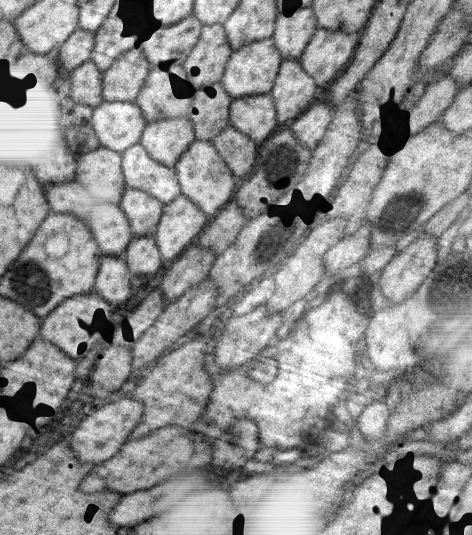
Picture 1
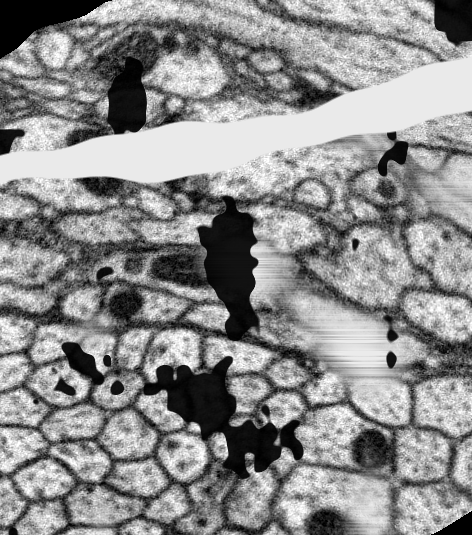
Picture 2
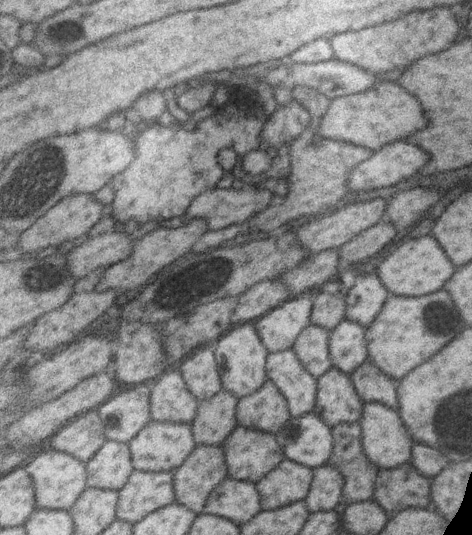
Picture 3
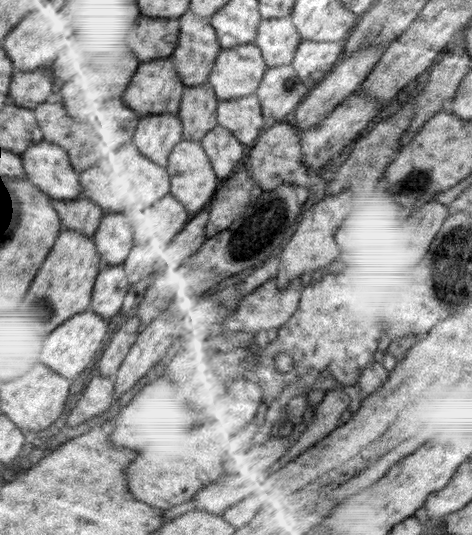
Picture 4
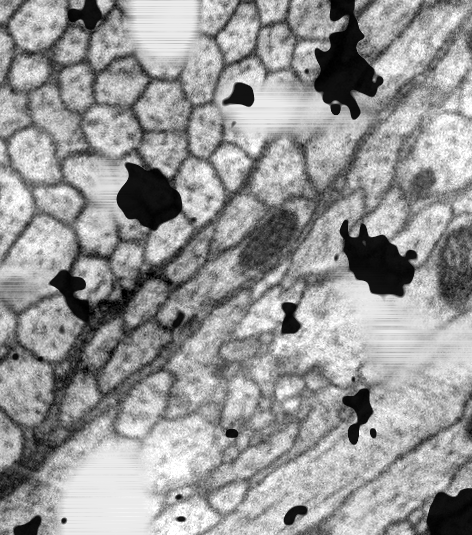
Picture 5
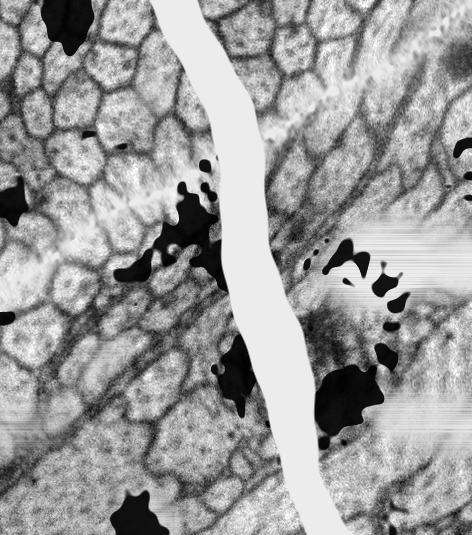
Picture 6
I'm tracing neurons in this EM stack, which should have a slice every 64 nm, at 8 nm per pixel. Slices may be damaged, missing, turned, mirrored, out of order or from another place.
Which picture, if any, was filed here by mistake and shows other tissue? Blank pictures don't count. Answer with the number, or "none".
none

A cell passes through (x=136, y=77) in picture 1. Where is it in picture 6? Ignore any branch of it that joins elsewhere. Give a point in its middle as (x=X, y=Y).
(x=75, y=104)

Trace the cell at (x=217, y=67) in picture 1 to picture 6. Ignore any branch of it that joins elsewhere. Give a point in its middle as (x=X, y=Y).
(x=159, y=64)

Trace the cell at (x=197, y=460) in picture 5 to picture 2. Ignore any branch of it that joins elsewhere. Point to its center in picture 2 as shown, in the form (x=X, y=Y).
(x=454, y=260)

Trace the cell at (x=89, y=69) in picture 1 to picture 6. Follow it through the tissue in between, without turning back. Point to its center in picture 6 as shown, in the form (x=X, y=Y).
(x=36, y=109)

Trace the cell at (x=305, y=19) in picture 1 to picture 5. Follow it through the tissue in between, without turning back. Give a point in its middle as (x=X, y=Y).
(x=276, y=44)

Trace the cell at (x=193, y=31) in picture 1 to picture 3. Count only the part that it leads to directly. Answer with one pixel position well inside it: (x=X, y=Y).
(x=238, y=500)

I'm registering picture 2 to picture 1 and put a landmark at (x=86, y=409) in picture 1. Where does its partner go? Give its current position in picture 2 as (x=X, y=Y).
(x=442, y=350)

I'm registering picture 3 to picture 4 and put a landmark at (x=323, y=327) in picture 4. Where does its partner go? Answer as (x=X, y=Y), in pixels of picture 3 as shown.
(x=177, y=176)

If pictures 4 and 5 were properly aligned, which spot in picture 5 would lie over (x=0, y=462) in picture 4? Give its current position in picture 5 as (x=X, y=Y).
(x=5, y=462)

